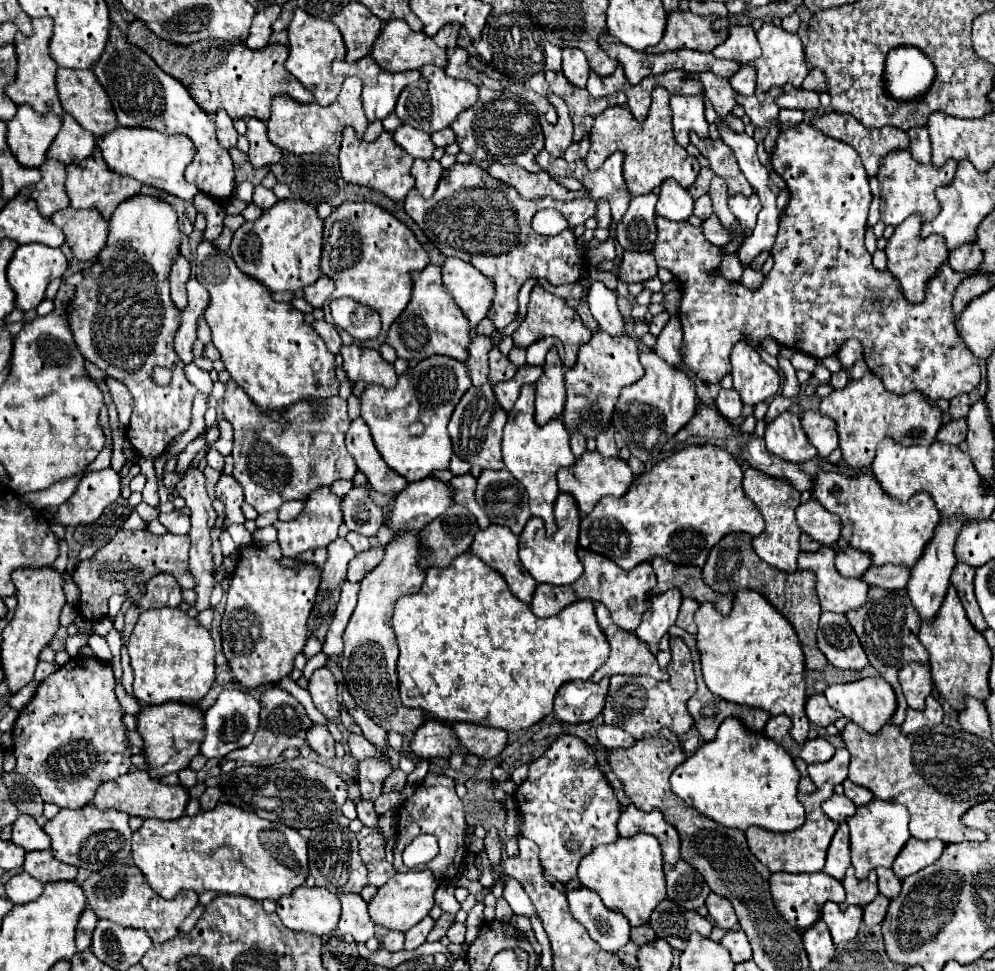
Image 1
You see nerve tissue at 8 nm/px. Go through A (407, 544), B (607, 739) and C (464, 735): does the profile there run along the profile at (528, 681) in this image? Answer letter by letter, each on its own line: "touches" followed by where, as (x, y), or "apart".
A: touches (398, 648)
B: apart
C: touches (481, 725)

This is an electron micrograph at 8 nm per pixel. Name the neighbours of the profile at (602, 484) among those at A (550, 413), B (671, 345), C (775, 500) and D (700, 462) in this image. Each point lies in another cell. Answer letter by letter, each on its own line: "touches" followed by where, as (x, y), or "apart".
A: apart
B: apart
C: apart
D: touches (611, 496)

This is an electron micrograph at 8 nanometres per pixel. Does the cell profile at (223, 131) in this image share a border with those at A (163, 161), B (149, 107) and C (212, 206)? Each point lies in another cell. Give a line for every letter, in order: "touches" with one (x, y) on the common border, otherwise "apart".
A: apart
B: touches (216, 136)
C: apart

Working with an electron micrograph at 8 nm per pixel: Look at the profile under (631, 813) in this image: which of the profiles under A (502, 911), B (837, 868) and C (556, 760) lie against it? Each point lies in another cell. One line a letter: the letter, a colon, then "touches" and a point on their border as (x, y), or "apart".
A: apart
B: apart
C: touches (617, 823)

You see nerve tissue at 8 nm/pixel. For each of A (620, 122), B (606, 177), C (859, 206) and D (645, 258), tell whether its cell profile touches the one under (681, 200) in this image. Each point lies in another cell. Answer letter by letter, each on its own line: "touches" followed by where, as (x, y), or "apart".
A: touches (676, 181)
B: apart
C: touches (671, 219)
D: apart

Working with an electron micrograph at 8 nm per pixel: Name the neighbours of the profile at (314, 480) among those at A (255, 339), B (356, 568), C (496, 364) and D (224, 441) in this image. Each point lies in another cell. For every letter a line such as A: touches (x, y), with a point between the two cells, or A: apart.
A: touches (258, 406)
B: apart
C: apart
D: touches (233, 433)

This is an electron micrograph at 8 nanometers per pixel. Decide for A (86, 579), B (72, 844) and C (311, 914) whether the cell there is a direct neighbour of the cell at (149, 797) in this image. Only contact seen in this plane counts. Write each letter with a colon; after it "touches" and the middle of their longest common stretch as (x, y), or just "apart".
A: apart
B: touches (110, 808)
C: apart

